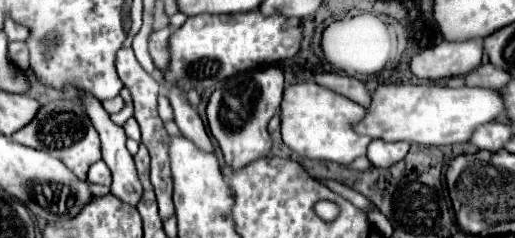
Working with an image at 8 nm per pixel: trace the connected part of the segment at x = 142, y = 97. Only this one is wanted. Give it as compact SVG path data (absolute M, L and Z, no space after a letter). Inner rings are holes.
M132 47L120 49L116 53L116 71L118 71L120 81L124 83L124 87L132 95L134 117L136 117L140 129L142 129L142 143L150 151L150 159L152 159L150 161L150 181L152 181L154 191L156 191L160 217L168 219L168 215L174 213L174 205L172 205L172 177L170 177L170 167L168 167L168 133L166 133L166 129L162 125L162 119L158 117L158 111L156 111L156 99L158 99L160 83L142 69L142 65L136 61L136 55L134 55Z

